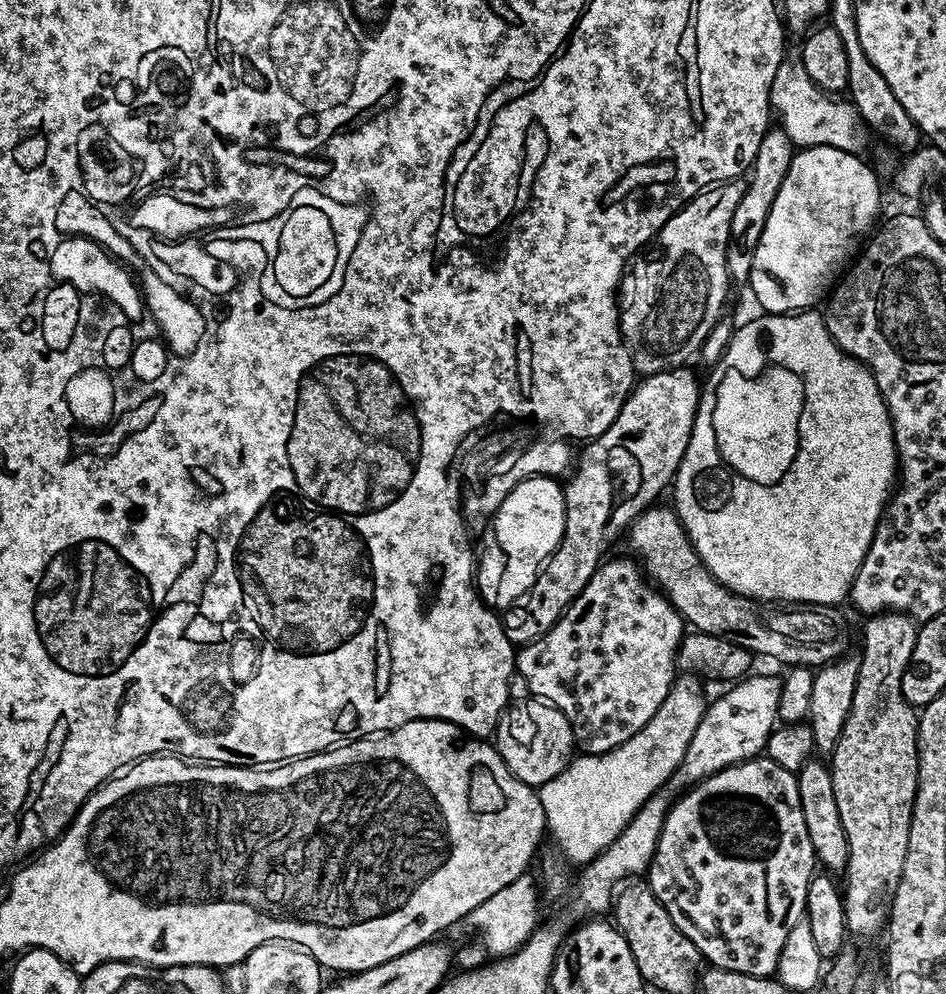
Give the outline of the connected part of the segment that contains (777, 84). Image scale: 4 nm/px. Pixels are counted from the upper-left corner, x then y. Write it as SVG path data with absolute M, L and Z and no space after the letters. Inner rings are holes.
M786 58L778 66L774 74L774 82L770 90L772 99L770 108L778 119L779 127L792 139L793 145L800 148L817 148L830 146L838 150L859 153L860 143L864 140L866 125L861 120L856 107L851 102L844 104L835 95L822 91L806 74L804 65L799 59Z

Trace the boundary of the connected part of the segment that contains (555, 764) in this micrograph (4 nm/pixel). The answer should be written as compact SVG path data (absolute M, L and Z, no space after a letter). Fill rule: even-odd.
M535 698L528 700L512 714L506 712L499 717L494 733L494 747L519 781L539 788L552 781L565 769L573 759L576 743L569 719L561 711L552 704Z

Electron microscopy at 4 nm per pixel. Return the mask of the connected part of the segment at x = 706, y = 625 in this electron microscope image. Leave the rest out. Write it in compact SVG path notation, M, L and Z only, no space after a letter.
M660 507L647 508L627 529L626 537L632 547L631 555L638 561L639 567L680 611L685 625L706 635L723 636L757 657L773 656L784 666L815 670L840 659L849 651L848 624L839 607L830 604L781 606L732 592L712 577L675 511L671 507Z

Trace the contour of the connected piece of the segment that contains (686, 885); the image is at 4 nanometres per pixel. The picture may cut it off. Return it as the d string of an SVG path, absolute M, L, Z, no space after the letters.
M753 758L751 760L744 760L742 763L735 764L729 768L718 770L713 776L707 776L705 780L700 780L698 783L691 785L691 787L681 791L677 796L680 797L678 797L677 800L673 799L671 801L668 813L664 819L664 825L662 826L662 834L658 838L658 846L654 850L654 858L650 862L646 873L646 883L648 887L651 888L653 894L656 895L658 902L662 902L662 906L668 911L670 918L674 918L674 926L678 926L678 930L682 930L682 934L686 934L686 938L690 938L690 942L694 942L694 946L700 952L701 957L703 957L711 967L734 970L742 974L771 977L773 973L775 973L776 967L780 965L780 959L782 958L784 947L786 946L786 938L790 938L790 930L794 930L794 926L805 919L808 906L808 883L812 881L812 877L818 868L818 861L814 854L814 846L810 842L810 834L806 830L806 818L802 818L802 802L798 798L798 782L796 781L795 775L786 770L782 770L782 766L778 766L778 762L767 758Z

